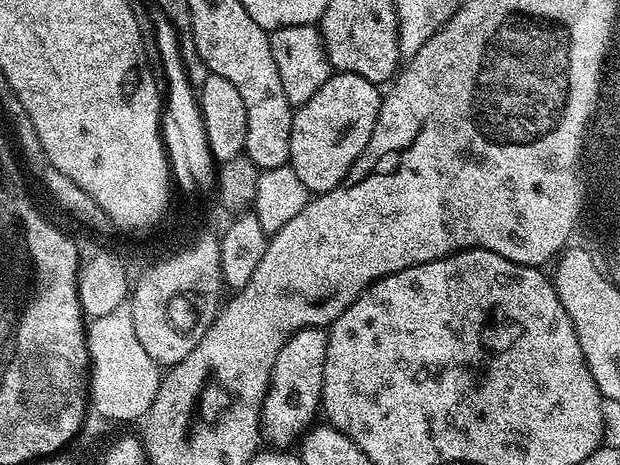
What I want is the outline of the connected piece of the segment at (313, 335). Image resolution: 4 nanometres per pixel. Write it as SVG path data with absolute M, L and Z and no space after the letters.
M308 326L299 330L278 352L268 392L260 409L262 438L269 447L288 448L313 425L312 417L318 414L324 397L324 365L326 364L327 333L323 329Z

